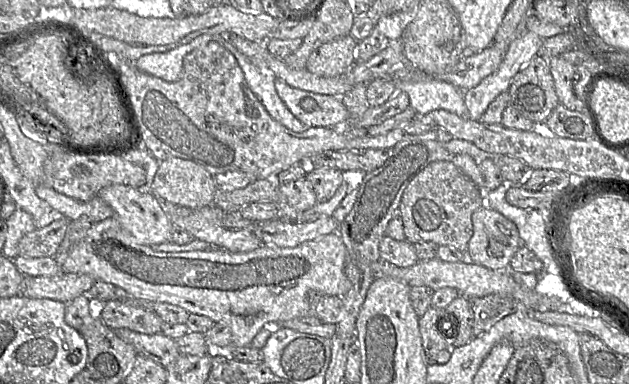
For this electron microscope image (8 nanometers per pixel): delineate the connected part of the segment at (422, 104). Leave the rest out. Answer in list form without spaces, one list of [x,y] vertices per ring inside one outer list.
[[[438,79],[393,81],[398,91],[404,91],[408,95],[410,107],[417,115],[426,115],[434,110],[446,110],[461,118],[468,118],[464,90],[450,83]]]

